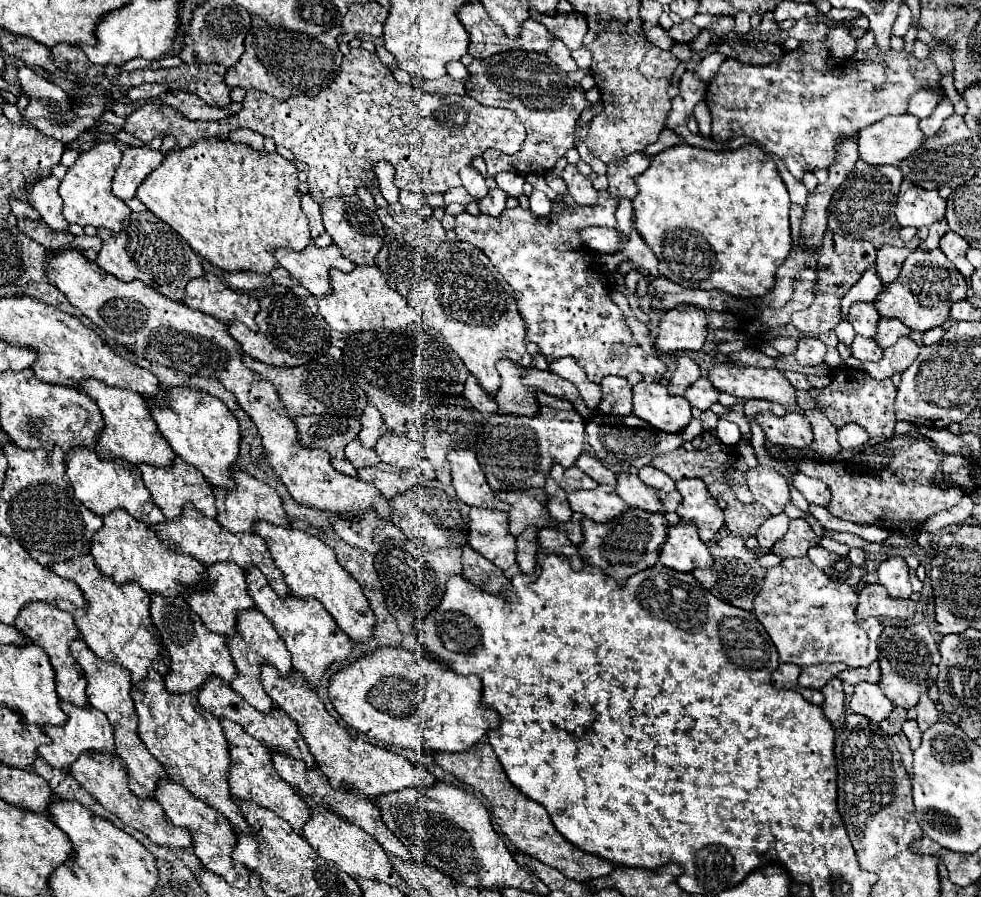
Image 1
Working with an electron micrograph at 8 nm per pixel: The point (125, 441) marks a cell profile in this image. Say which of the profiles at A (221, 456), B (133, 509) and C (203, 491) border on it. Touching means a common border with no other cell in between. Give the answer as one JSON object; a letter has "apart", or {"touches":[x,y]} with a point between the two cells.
{"A":{"touches":[160,431]},"B":{"touches":[113,459]},"C":{"touches":[159,466]}}

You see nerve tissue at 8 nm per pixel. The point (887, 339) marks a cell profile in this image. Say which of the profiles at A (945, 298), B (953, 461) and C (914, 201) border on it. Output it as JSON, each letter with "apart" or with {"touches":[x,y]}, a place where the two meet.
{"A":{"touches":[898,320]},"B":"apart","C":"apart"}

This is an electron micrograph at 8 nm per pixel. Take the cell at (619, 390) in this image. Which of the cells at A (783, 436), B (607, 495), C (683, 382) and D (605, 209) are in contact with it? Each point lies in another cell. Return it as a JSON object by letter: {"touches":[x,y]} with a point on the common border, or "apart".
{"A":"apart","B":"apart","C":"apart","D":{"touches":[612,375]}}

